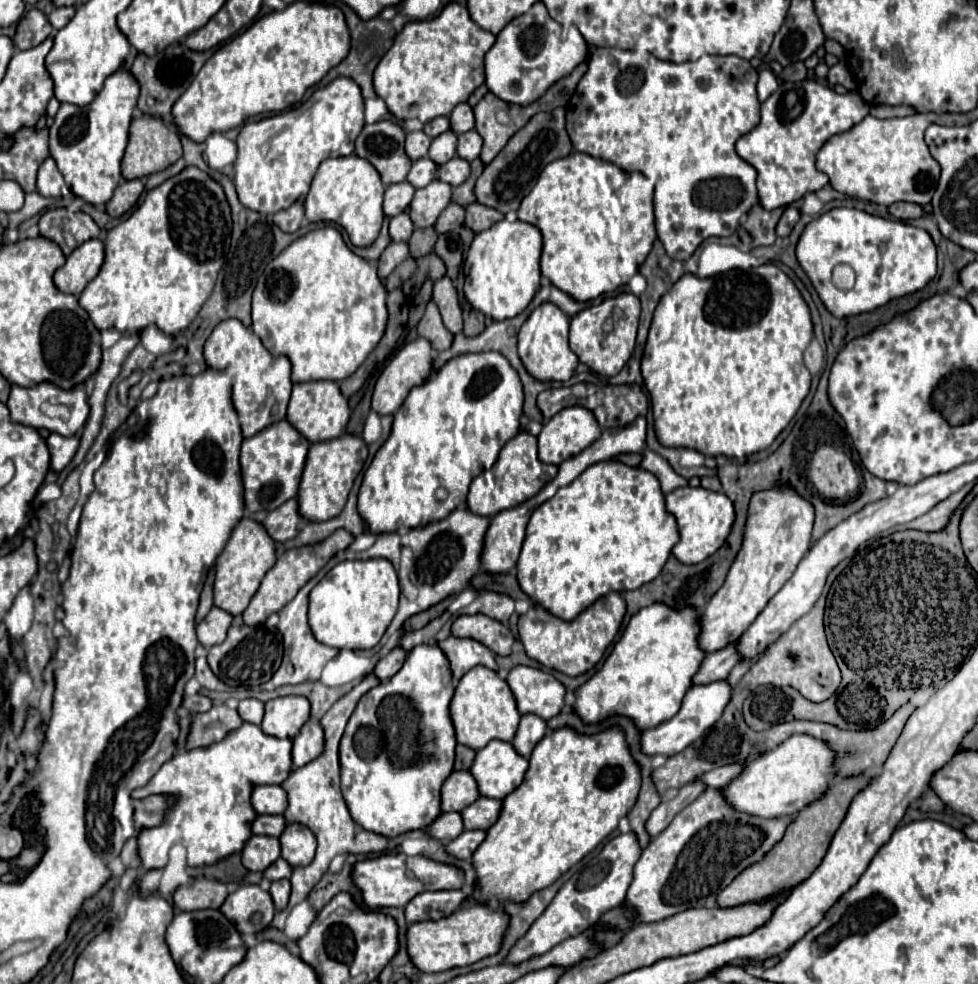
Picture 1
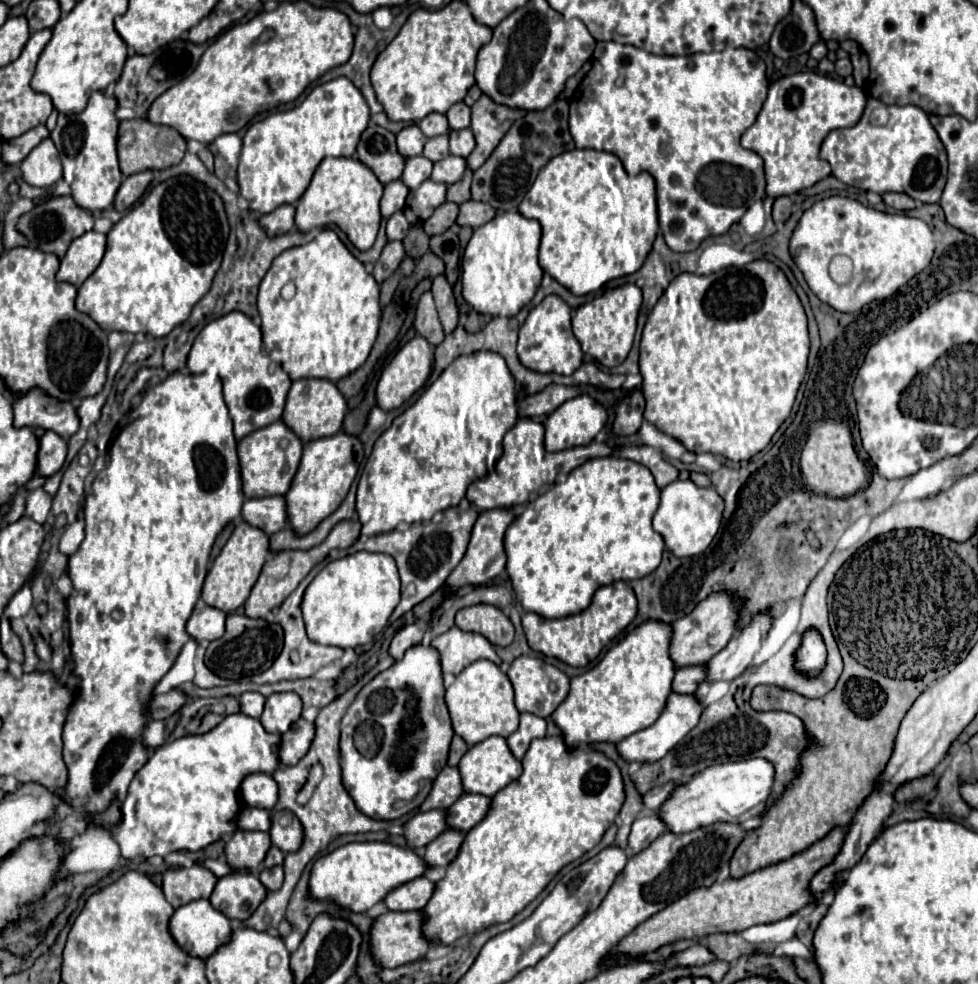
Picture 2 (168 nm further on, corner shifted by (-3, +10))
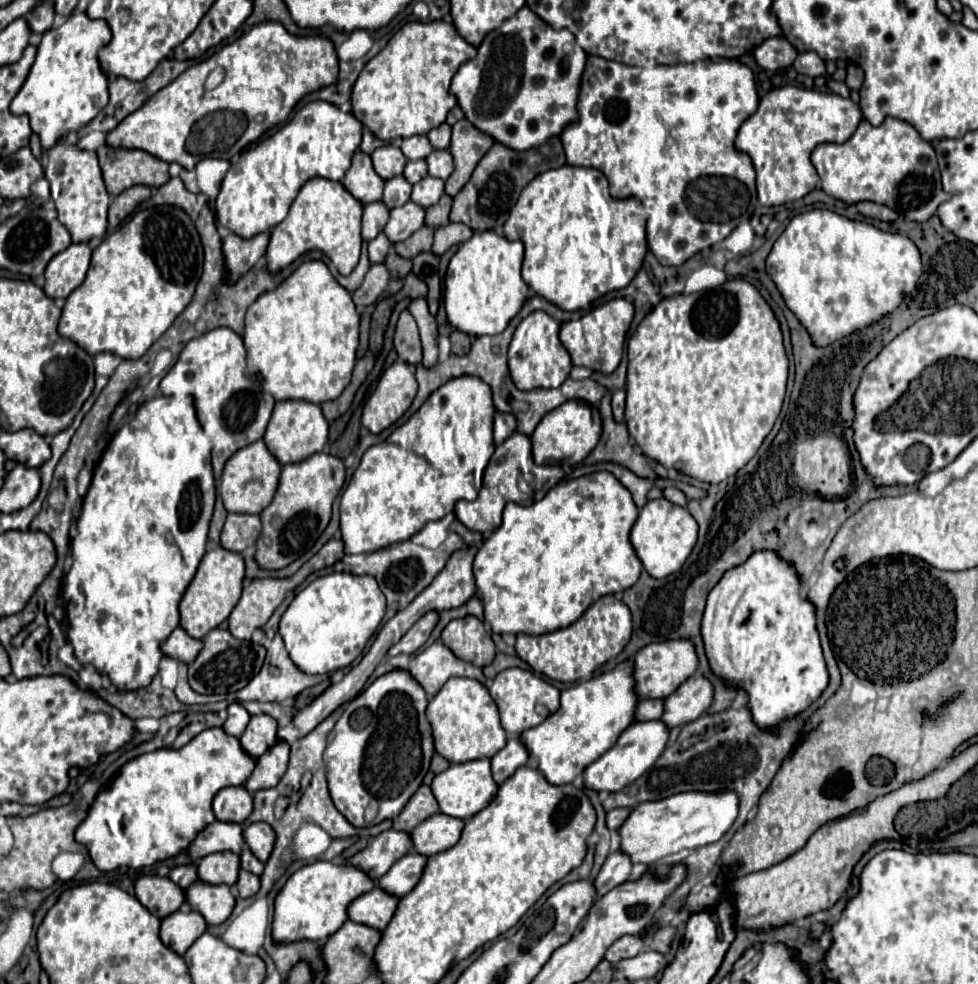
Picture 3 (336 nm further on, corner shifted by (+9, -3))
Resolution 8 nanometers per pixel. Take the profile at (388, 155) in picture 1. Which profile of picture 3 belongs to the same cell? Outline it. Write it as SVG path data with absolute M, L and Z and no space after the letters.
M354 153L352 157L352 167L348 169L346 177L342 179L342 185L346 191L350 191L362 205L374 203L382 199L384 191L384 179L380 179L372 167L370 155L364 153Z

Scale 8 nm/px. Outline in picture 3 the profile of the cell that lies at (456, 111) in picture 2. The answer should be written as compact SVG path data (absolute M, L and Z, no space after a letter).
M442 123L440 127L436 127L436 129L432 129L430 133L428 133L428 139L430 139L430 145L434 147L434 149L448 149L450 147L450 125L448 123Z

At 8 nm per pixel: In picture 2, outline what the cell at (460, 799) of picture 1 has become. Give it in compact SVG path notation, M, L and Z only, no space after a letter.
M446 766L440 770L440 774L434 780L434 786L428 794L428 798L424 800L424 804L420 806L420 810L434 810L434 808L450 808L460 796L464 794L462 788L462 778L460 778L460 770Z

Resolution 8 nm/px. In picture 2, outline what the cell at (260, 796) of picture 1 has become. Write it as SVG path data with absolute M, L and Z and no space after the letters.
M250 774L242 782L240 796L250 808L272 810L278 800L278 784L270 774Z

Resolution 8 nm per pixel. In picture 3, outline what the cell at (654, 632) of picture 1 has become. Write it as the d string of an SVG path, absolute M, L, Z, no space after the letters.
M620 663L612 671L562 691L560 709L540 725L520 733L520 741L528 749L530 759L538 761L538 771L544 773L548 783L566 785L616 743L620 733L632 723L636 705L638 697L634 693L632 663Z

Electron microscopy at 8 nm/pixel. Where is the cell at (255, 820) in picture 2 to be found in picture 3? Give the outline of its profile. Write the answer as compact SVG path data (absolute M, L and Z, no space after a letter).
M214 821L196 835L192 845L188 845L188 849L186 849L186 855L192 861L198 861L198 859L202 859L210 853L218 853L218 851L240 853L242 847L244 847L242 825Z

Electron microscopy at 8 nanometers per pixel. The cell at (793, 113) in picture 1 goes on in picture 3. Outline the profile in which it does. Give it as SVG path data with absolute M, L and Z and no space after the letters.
M784 85L766 93L760 99L758 111L740 125L736 137L736 149L752 157L760 203L770 207L808 195L818 185L818 173L810 163L812 149L820 143L848 141L860 121L860 107L852 99L844 99L836 93L828 95L815 88L795 85Z

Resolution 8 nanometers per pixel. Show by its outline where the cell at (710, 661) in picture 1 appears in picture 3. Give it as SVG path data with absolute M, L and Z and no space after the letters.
M648 699L648 701L640 701L634 709L634 723L638 721L654 721L660 719L664 711L664 701L660 699Z

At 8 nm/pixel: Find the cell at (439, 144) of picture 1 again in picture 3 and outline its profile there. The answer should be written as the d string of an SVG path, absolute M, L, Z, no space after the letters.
M420 159L420 161L408 161L406 163L406 167L404 167L404 179L408 181L408 183L416 183L416 181L420 181L420 179L424 179L426 177L426 161L424 159Z

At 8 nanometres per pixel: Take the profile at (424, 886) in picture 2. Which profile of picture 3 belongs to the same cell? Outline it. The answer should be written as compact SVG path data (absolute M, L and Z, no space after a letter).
M374 887L372 891L356 897L348 905L346 911L348 911L350 921L382 931L390 923L394 911L396 911L396 903L398 901L394 895L388 895L382 889Z

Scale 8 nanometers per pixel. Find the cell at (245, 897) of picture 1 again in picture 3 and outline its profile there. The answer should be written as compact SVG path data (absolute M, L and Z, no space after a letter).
M200 879L184 889L184 897L190 909L198 911L208 925L224 923L230 917L236 901L226 885L210 885Z

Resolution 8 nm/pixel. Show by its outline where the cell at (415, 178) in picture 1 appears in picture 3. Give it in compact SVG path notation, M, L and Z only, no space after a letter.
M402 175L400 177L392 177L392 179L386 181L382 203L388 209L400 207L400 205L404 205L410 199L410 193L412 193L412 185Z

